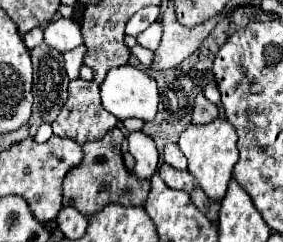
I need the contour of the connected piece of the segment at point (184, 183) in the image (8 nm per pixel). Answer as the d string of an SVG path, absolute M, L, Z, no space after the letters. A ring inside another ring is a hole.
M162 165L160 169L158 169L158 175L164 179L164 183L166 185L170 185L172 189L182 189L182 191L186 191L186 193L190 193L192 189L194 189L194 177L192 177L192 173L188 171L188 169L172 169L170 165Z

